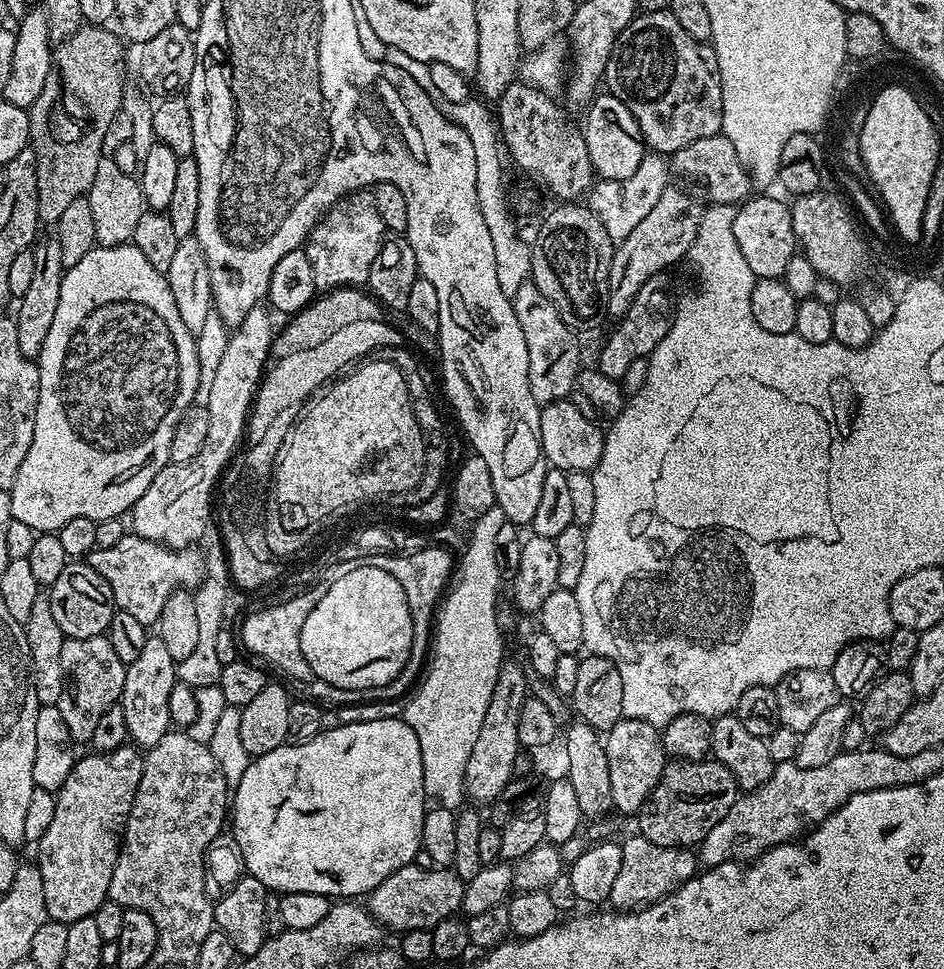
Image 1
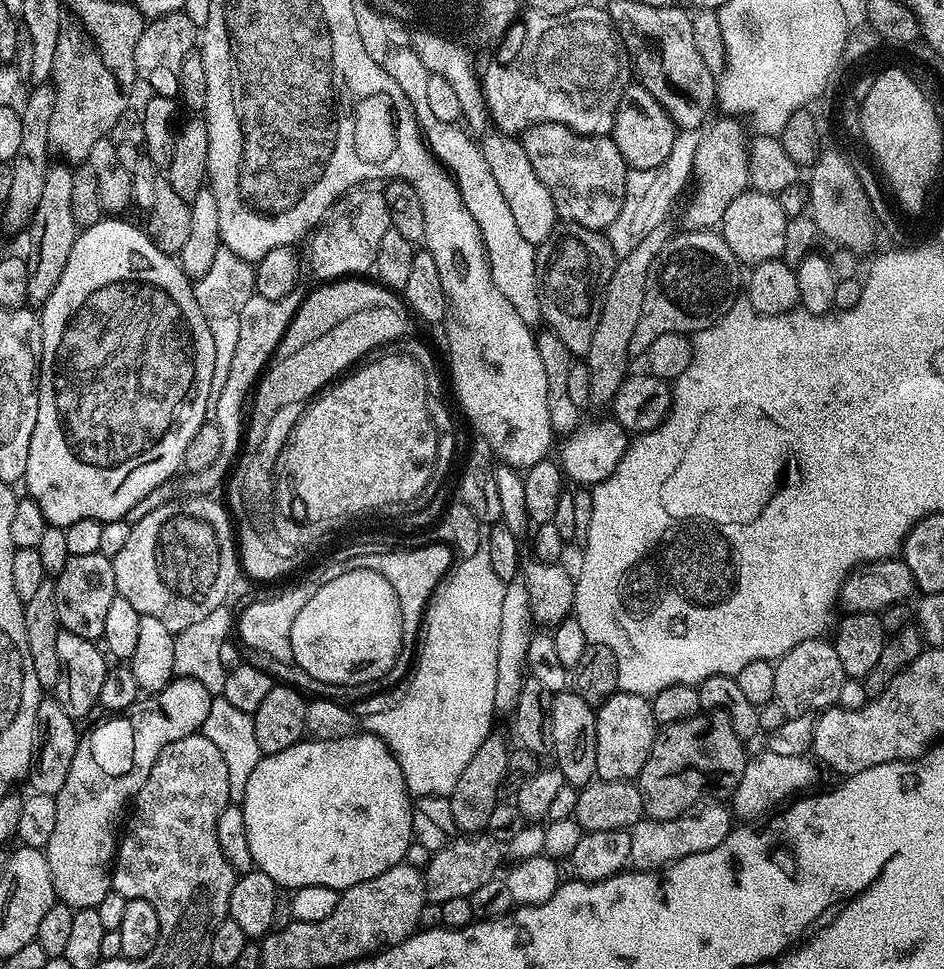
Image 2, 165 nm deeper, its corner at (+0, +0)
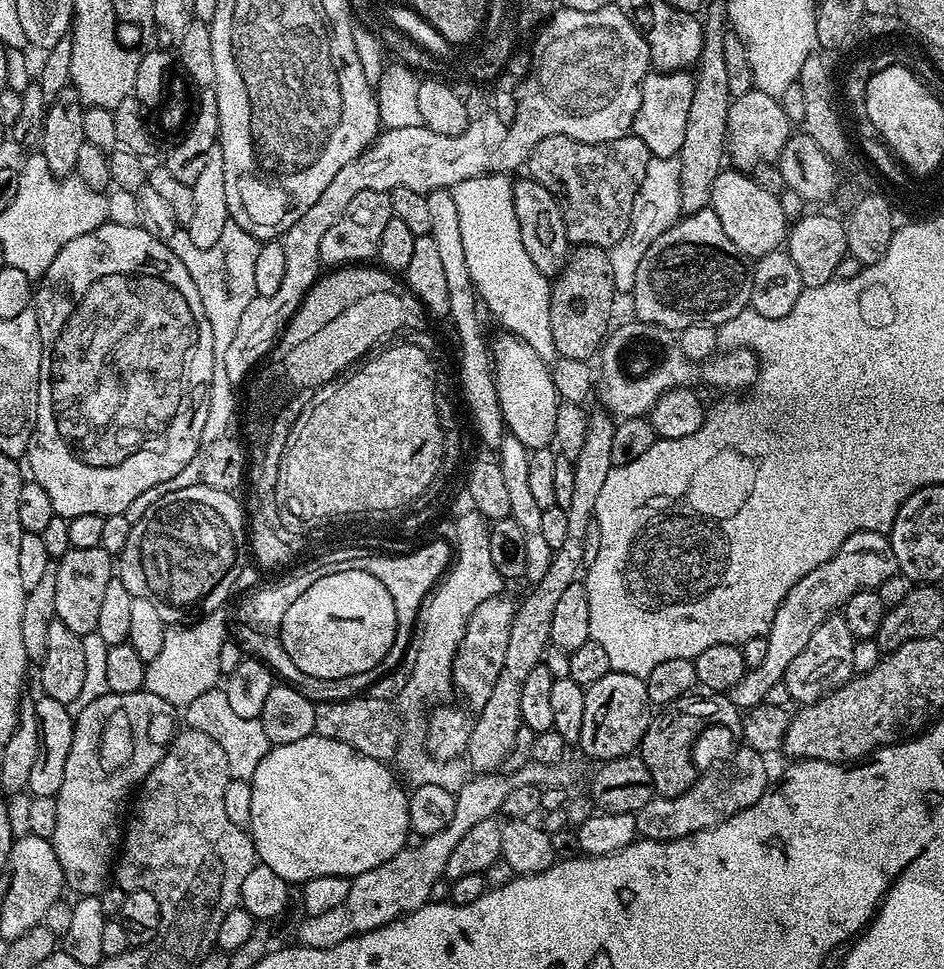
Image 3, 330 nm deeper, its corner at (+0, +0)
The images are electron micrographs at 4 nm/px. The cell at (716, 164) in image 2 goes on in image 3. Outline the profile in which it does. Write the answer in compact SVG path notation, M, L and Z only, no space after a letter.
M753 90L735 97L728 108L726 156L733 169L751 173L762 164L779 161L782 150L794 135L794 125L786 118L783 103L777 97Z

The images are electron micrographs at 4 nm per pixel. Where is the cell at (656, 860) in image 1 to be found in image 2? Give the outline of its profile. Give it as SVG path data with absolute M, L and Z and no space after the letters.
M720 802L709 803L689 815L679 816L673 820L642 819L630 830L631 867L654 872L690 854L702 854L702 850L714 850L714 846L718 846L718 842L722 842L722 838L726 838L733 827L733 813Z

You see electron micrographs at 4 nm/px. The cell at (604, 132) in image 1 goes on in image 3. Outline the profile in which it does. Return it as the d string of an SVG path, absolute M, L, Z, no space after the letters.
M650 70L642 82L642 102L632 123L631 135L642 138L653 156L679 157L686 122L690 118L690 98L694 98L696 81L688 70Z

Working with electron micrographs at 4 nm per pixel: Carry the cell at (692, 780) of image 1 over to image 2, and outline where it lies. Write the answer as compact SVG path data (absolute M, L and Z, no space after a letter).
M697 714L681 724L665 724L659 729L654 746L650 750L650 758L646 758L646 766L642 766L638 777L647 819L673 820L679 816L689 815L693 809L703 805L707 800L727 801L736 791L738 782L742 782L742 774L750 759L749 753L744 753L745 741L741 740L738 734L734 734L732 725L723 715L716 715L720 714Z

